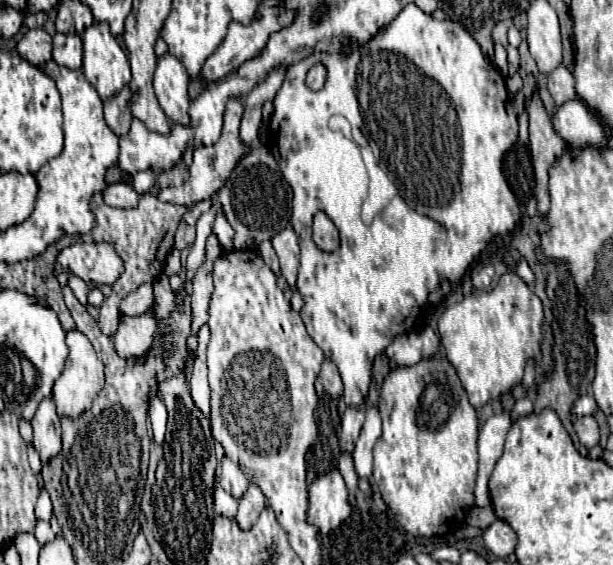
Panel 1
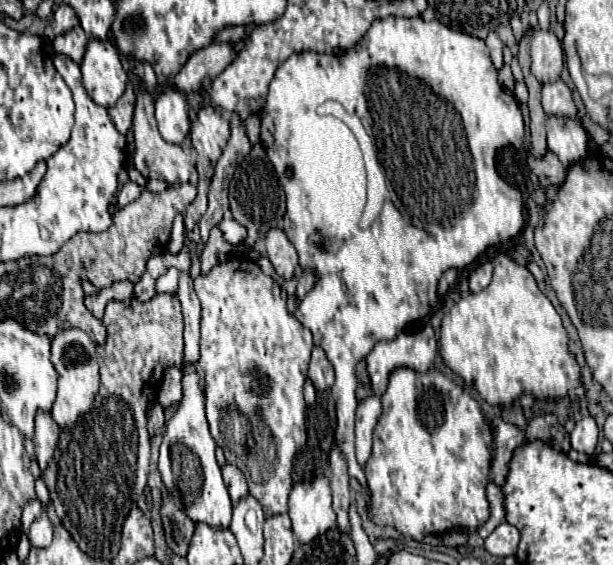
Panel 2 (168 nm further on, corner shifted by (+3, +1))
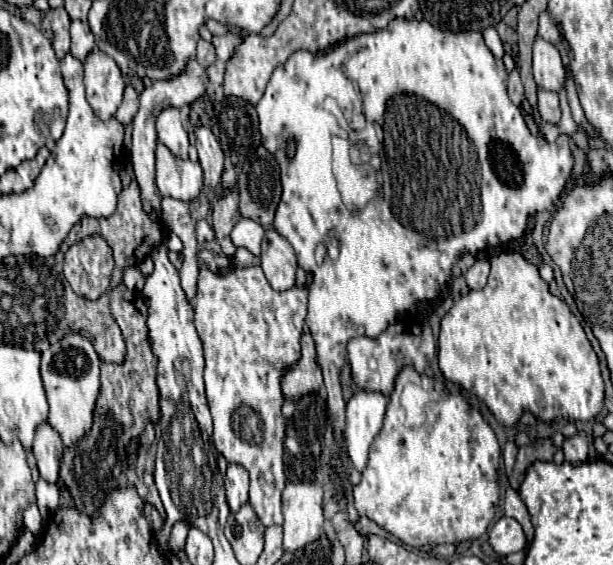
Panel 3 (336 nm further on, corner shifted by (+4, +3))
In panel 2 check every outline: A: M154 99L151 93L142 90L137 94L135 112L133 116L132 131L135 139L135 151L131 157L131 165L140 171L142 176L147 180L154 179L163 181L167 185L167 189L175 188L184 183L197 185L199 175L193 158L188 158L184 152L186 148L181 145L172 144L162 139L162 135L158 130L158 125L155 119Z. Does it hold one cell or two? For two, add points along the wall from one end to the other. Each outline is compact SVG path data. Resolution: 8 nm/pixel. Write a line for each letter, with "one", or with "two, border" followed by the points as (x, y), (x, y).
A: one

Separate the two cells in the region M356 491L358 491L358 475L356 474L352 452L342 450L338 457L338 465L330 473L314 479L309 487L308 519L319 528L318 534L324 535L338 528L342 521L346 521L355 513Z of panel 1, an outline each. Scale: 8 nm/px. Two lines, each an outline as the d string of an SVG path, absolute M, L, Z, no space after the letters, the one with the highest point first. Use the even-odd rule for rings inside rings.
M342 450L340 452L340 456L338 457L337 467L350 491L350 501L355 507L357 507L356 491L358 491L358 475L356 474L354 468L352 452Z
M338 467L314 479L309 487L308 519L317 525L320 536L332 532L355 513L356 507L350 498L350 491Z

